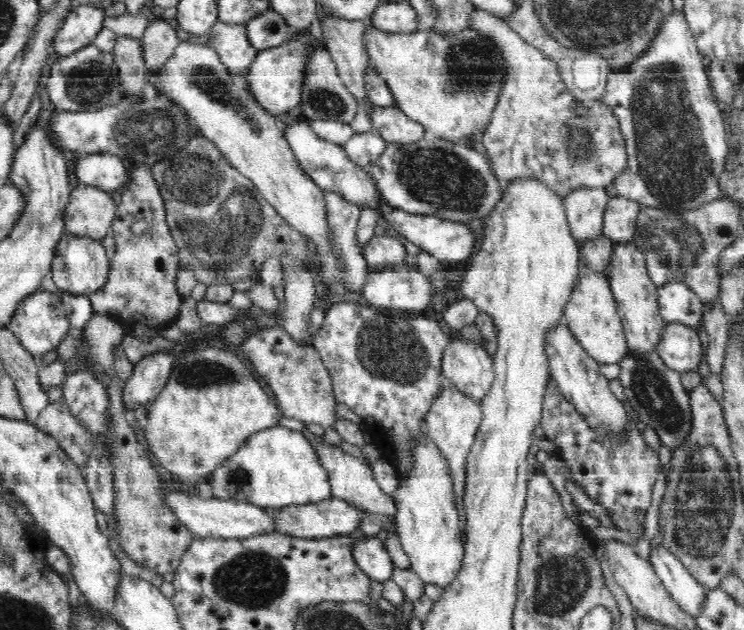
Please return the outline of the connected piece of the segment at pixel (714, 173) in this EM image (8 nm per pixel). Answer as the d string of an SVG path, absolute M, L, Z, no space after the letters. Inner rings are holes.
M672 5L671 13L660 22L659 29L653 41L647 46L647 49L630 64L620 66L619 69L610 74L610 80L607 82L602 100L612 109L614 116L618 118L628 156L628 164L624 168L624 172L620 176L616 176L613 182L618 197L628 198L642 205L656 207L660 210L676 210L677 213L681 210L696 210L701 206L707 205L708 202L720 199L719 181L721 174L724 172L724 160L728 156L728 137L726 137L726 126L723 116L725 108L712 93L711 86L709 86L708 71L709 60L706 60L705 56L701 55L698 47L696 47L694 35L692 35L688 21L684 16L684 9L680 10L680 6Z

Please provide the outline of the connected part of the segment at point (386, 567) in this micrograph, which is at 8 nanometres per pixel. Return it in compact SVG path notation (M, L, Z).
M377 537L360 538L353 544L351 554L370 579L384 583L392 578L395 566L384 541Z

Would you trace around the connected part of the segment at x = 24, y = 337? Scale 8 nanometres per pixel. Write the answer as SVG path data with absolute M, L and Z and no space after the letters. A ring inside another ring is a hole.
M43 288L36 290L34 294L30 294L24 298L23 302L20 302L6 327L18 336L20 344L31 356L44 356L50 350L56 350L62 344L62 340L66 338L66 334L73 330L63 311L63 304L59 296Z

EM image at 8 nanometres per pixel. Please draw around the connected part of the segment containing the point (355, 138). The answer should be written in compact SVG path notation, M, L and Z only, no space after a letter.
M375 131L355 133L344 145L348 159L354 165L368 168L385 151L388 144Z

